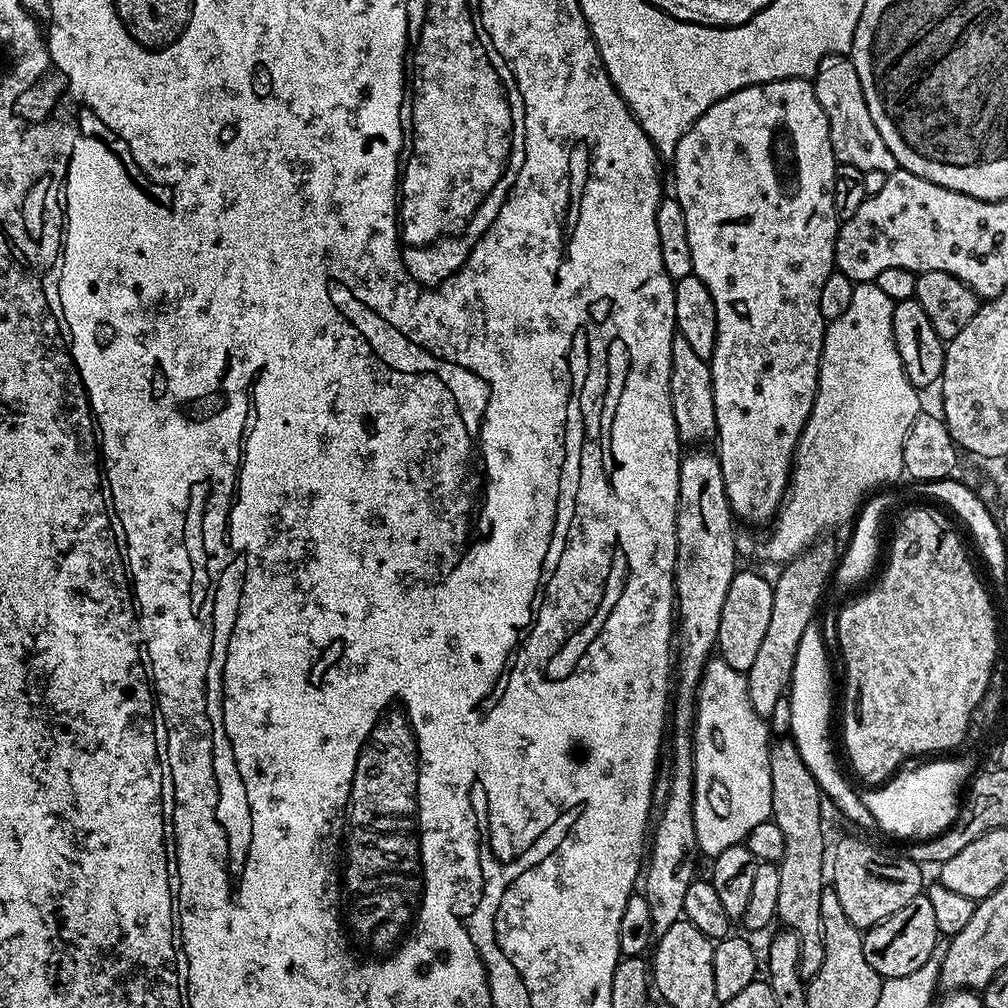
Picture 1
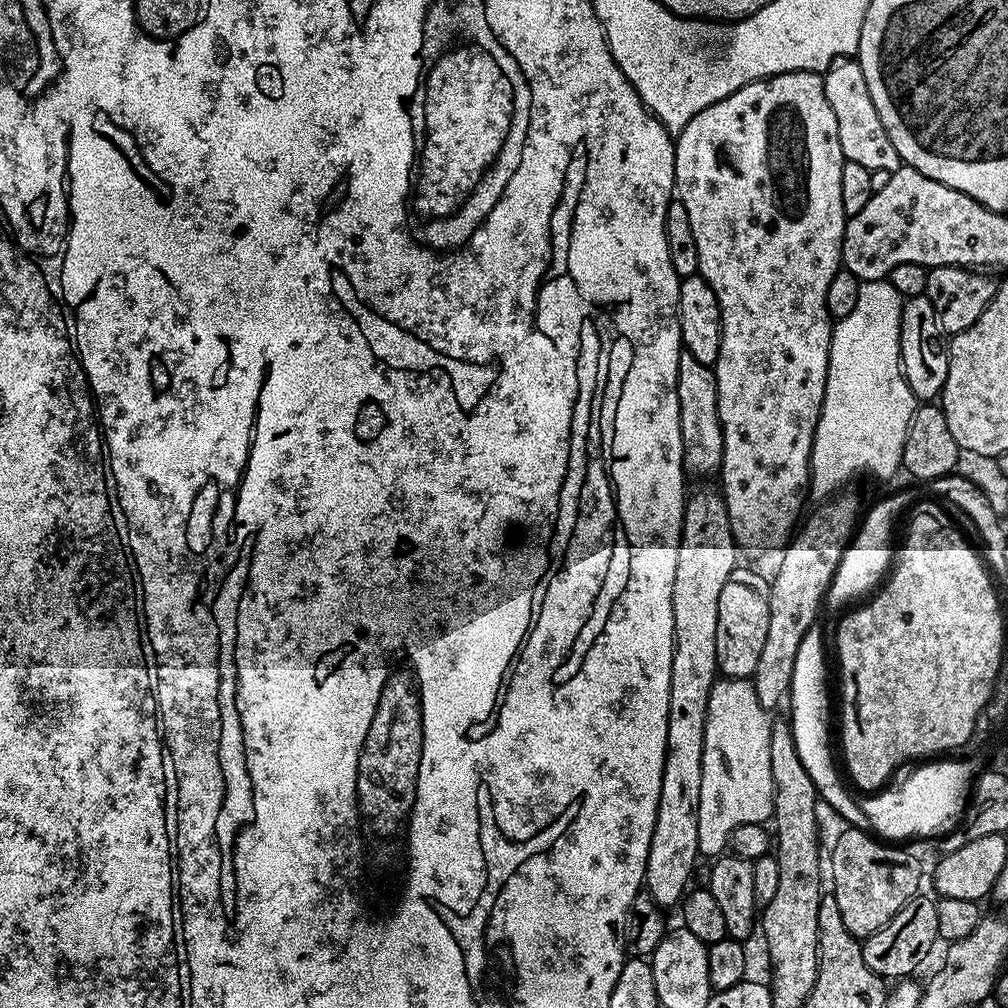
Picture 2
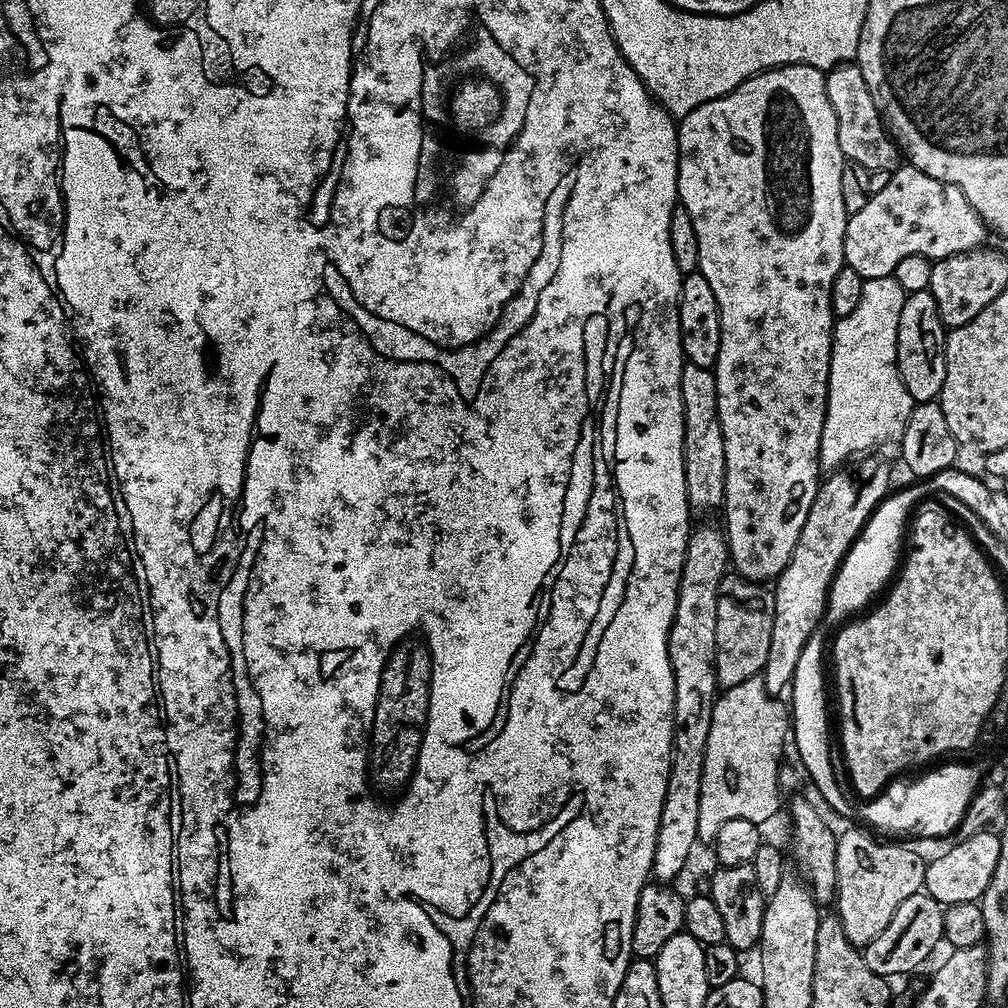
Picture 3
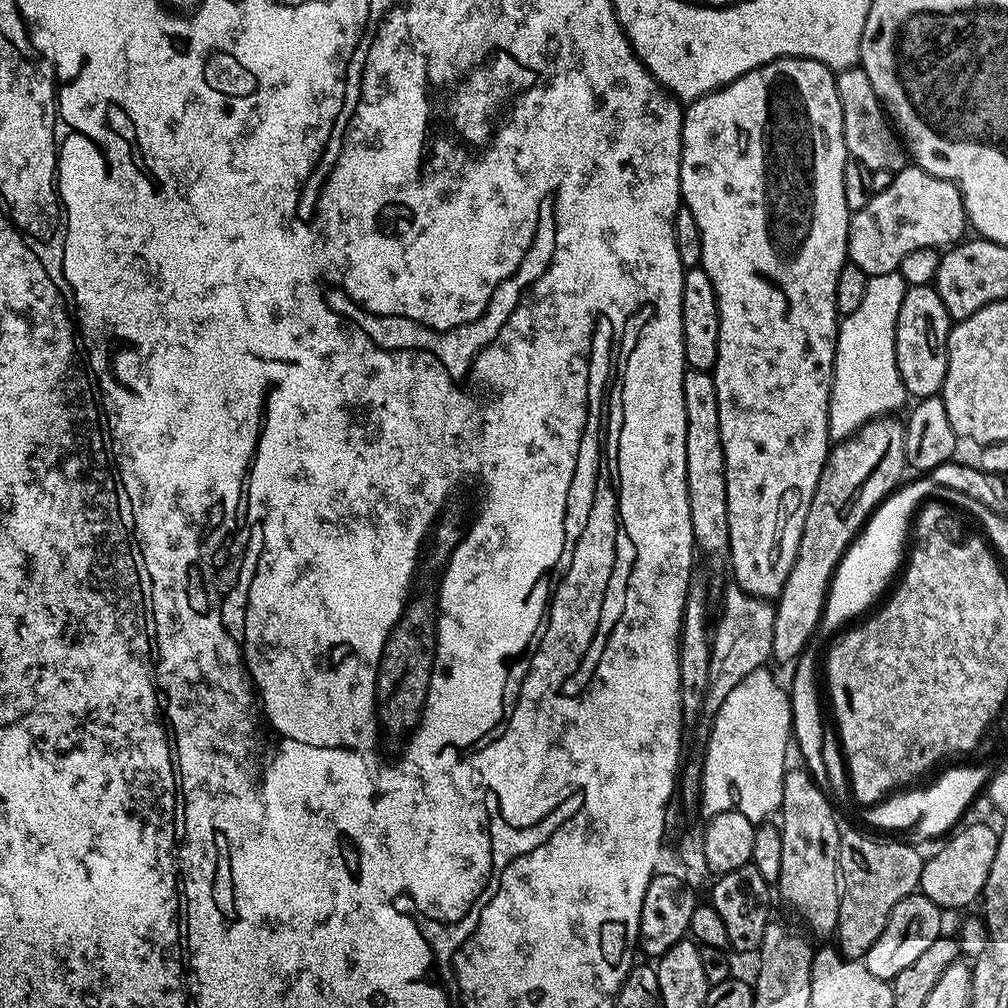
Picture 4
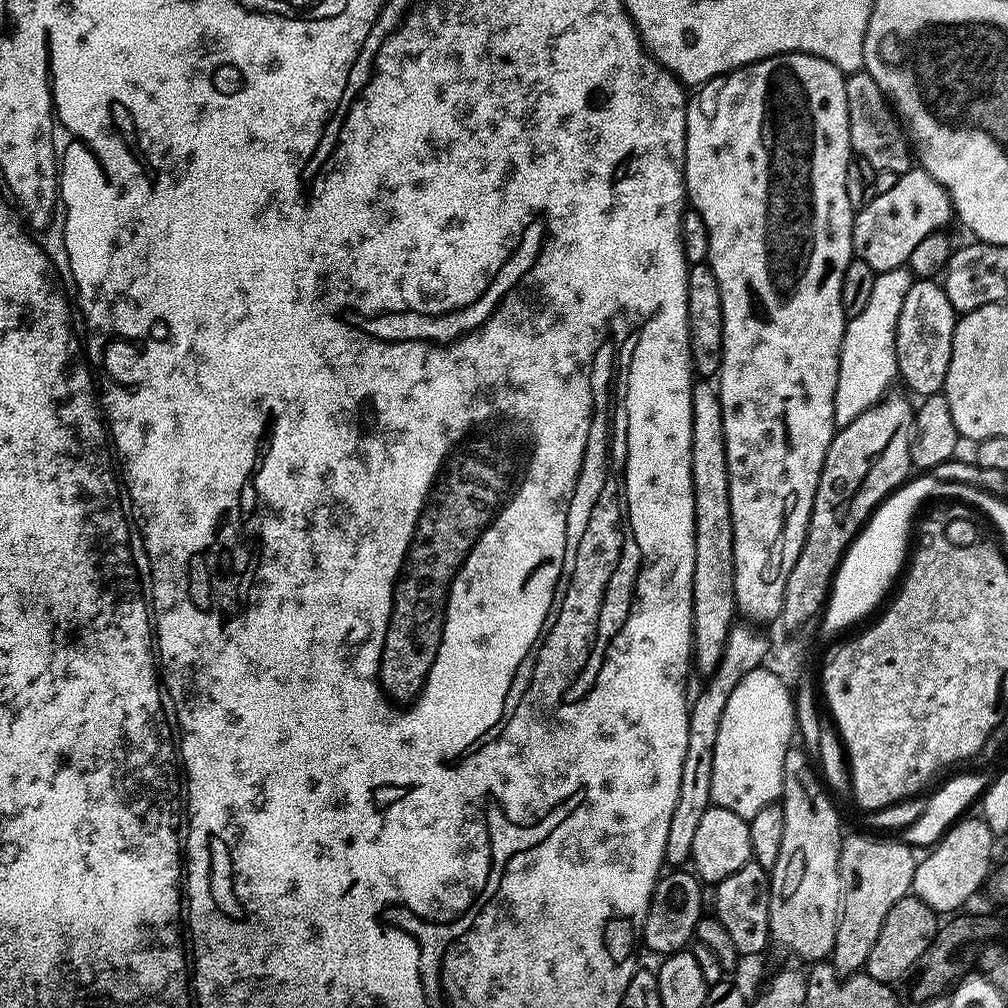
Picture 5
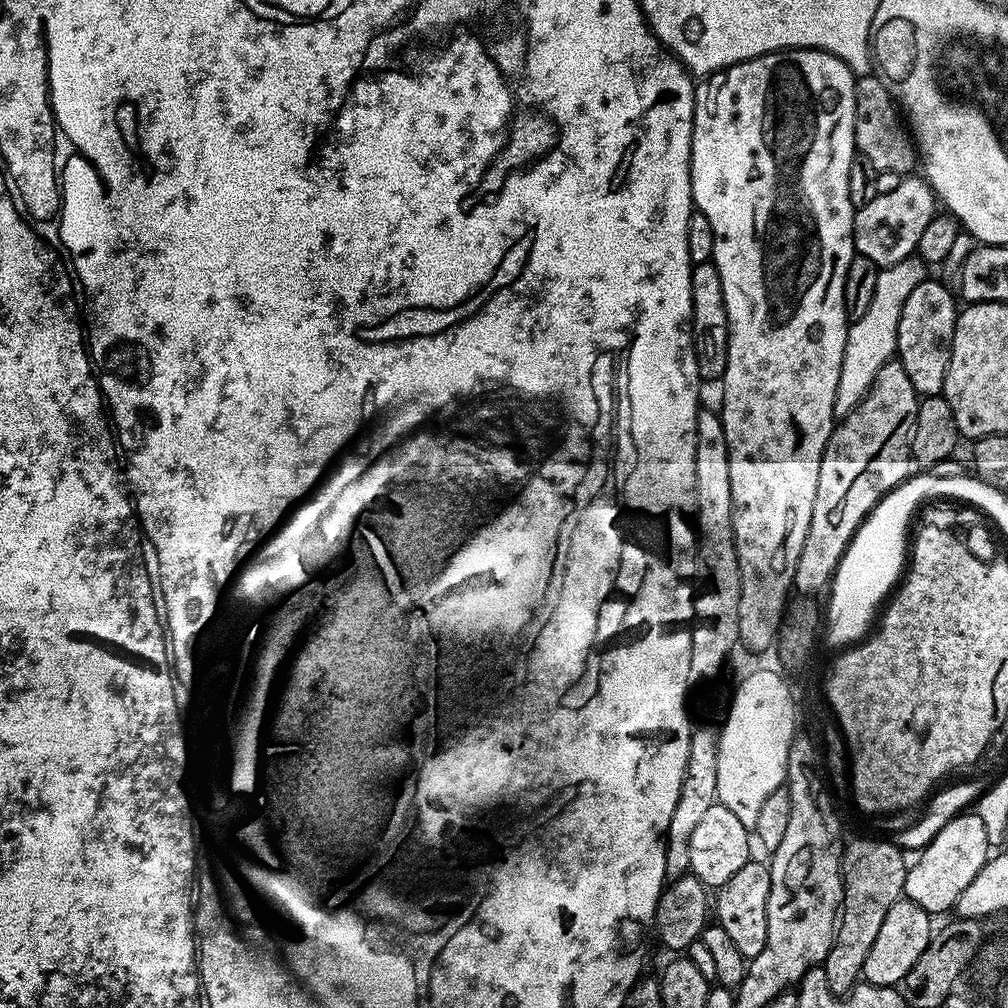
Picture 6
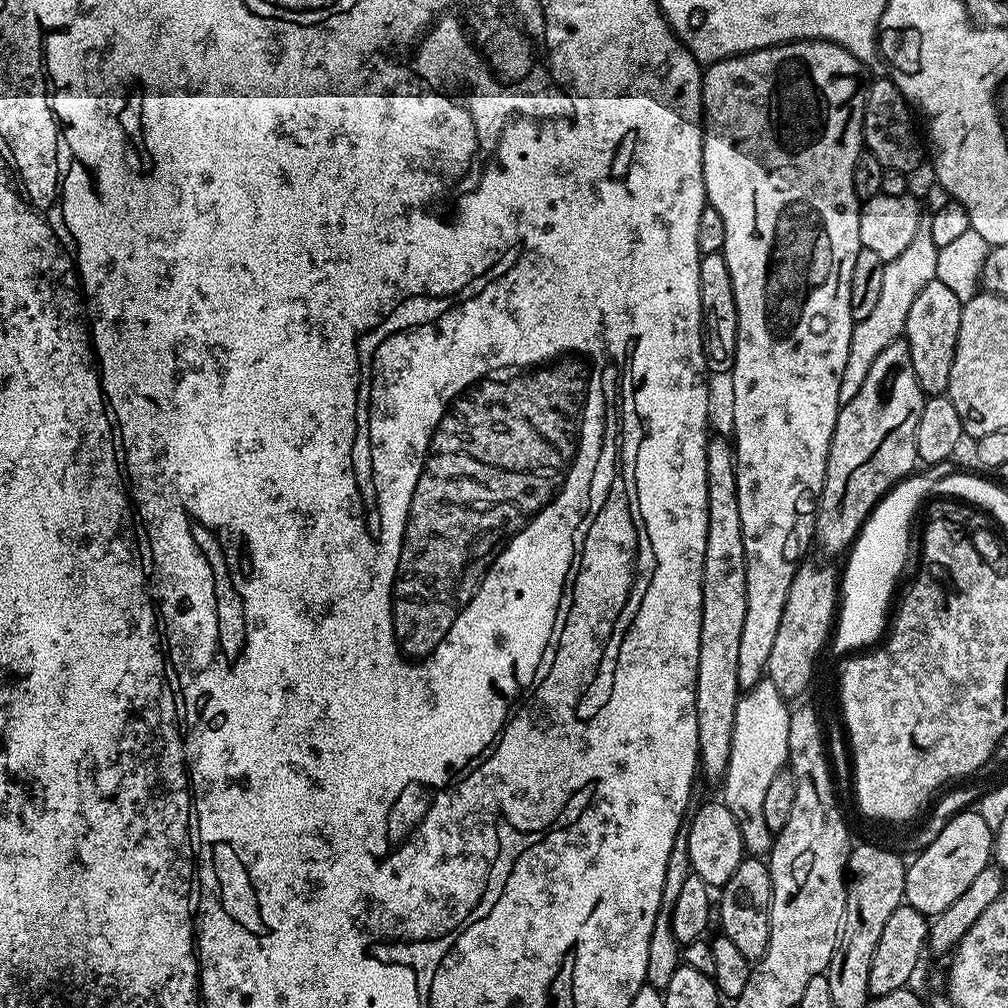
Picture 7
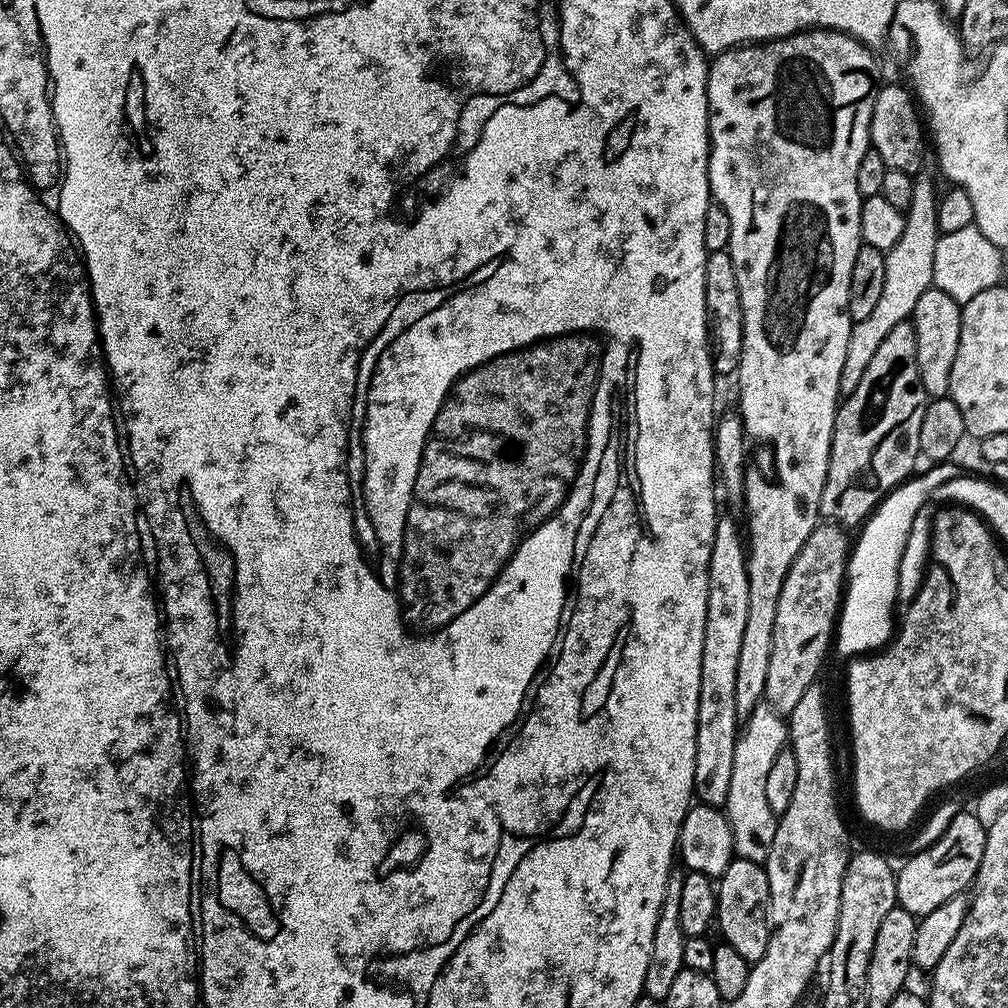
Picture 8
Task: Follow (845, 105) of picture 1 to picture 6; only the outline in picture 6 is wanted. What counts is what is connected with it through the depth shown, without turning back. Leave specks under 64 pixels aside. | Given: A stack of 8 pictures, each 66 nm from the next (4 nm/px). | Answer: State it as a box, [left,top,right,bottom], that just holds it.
[854,74,918,177]

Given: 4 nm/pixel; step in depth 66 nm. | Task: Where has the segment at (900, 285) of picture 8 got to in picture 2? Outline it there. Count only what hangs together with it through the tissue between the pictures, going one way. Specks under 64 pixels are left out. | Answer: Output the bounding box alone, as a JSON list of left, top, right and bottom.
[808,278,918,498]

